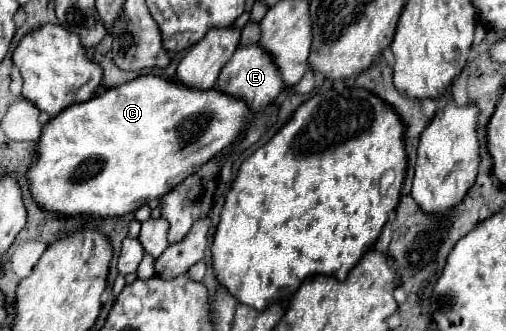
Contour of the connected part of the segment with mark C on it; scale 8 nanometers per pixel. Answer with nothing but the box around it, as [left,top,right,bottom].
[27,76,249,218]

